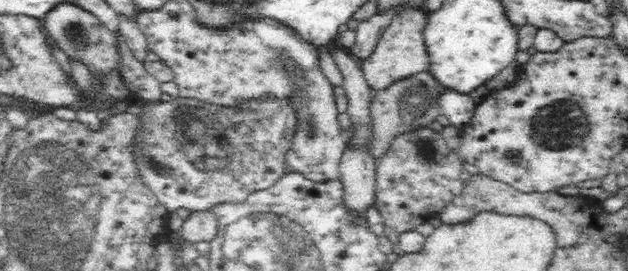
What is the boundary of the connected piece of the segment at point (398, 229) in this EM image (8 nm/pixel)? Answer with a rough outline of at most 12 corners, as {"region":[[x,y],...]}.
{"region":[[431,126],[376,159],[373,206],[398,243],[464,188]]}

